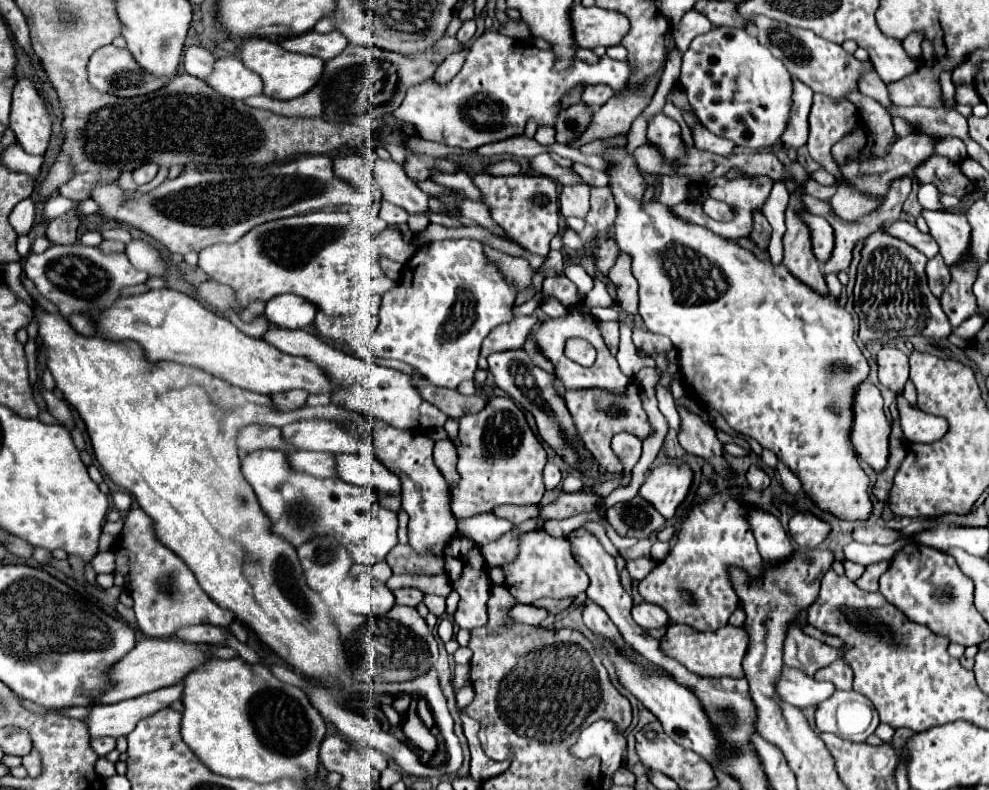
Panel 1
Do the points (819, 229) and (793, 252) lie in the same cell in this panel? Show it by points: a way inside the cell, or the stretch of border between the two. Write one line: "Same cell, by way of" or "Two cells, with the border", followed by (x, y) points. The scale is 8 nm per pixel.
Two cells, with the border (805, 208), (801, 212), (801, 218), (803, 219), (803, 222), (808, 226), (810, 232), (812, 253), (814, 253), (816, 259), (821, 264)

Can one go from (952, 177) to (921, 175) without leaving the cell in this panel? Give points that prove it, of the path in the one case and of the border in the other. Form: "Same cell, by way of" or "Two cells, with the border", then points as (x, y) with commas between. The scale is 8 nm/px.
Same cell, by way of (939, 161)

